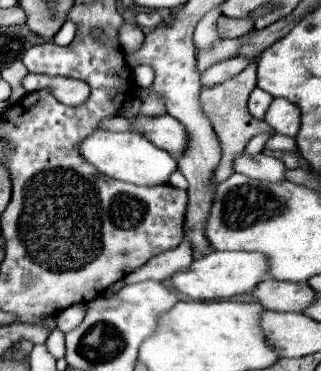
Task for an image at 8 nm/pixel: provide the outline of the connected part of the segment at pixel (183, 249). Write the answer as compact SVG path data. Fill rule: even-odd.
M184 234L184 240L174 250L168 250L164 254L158 254L150 262L146 262L142 268L134 270L126 276L126 282L140 282L140 280L166 280L172 276L172 272L178 272L182 268L188 268L194 260L194 250L188 234Z

